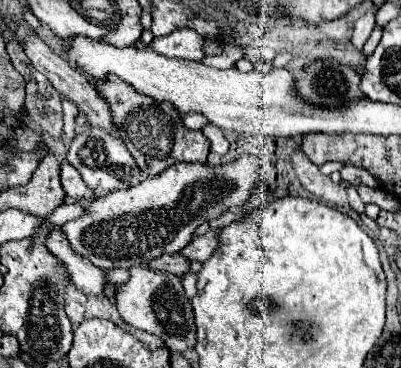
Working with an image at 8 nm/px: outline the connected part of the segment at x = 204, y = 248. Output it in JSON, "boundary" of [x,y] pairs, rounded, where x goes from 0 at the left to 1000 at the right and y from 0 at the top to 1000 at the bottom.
{"boundary":[[[524,620],[514,636],[504,641],[484,641],[474,652],[474,663],[464,663],[464,674],[454,679],[454,696],[474,701],[474,707],[499,707],[514,712],[549,668],[544,652],[544,620]]]}

